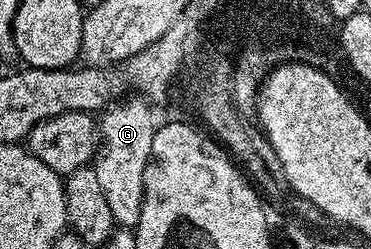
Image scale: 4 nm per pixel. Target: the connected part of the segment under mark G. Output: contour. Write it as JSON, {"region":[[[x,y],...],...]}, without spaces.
{"region":[[[142,96],[116,100],[102,111],[97,125],[101,145],[93,165],[116,227],[133,228],[141,220],[141,204],[145,196],[145,168],[149,152],[153,152],[153,136],[157,129],[152,103]]]}

